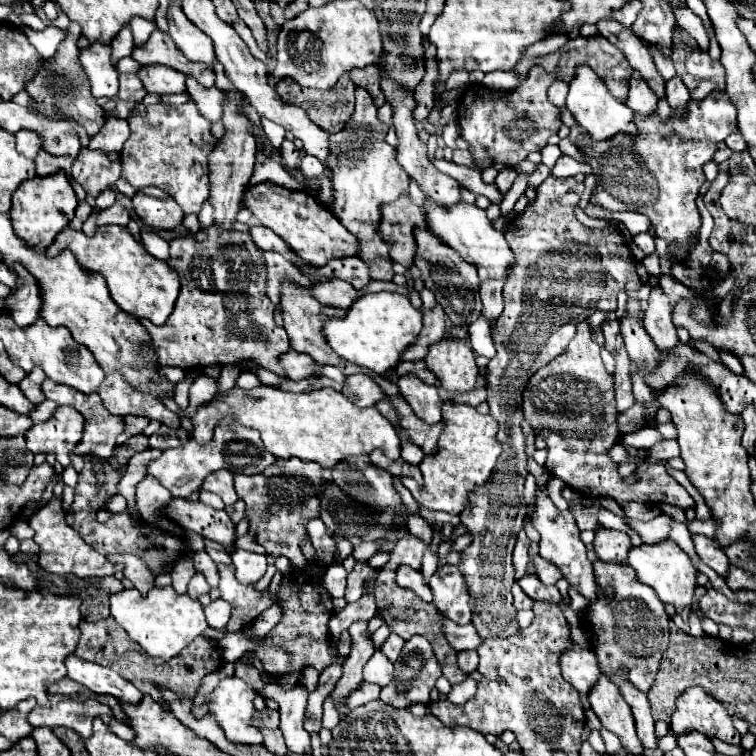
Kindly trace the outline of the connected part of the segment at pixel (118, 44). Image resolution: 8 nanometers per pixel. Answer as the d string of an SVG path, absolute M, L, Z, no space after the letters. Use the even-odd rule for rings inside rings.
M125 24L121 28L121 32L111 40L111 48L113 48L113 54L111 54L111 60L113 64L123 58L123 56L129 56L131 50L133 50L133 34L131 34L131 28Z

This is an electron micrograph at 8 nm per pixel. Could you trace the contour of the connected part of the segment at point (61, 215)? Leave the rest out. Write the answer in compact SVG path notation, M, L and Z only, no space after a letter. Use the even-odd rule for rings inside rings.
M55 172L51 176L35 176L29 182L23 182L15 194L13 194L13 206L11 206L11 222L15 234L25 240L27 244L45 250L51 246L53 238L71 222L77 208L77 196L73 194L73 188L69 186L69 178L65 172Z

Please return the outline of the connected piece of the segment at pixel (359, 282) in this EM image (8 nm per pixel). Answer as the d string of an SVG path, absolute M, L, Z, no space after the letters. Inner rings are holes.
M339 258L337 262L329 262L329 266L321 266L321 270L313 268L313 274L329 280L341 278L357 290L363 290L371 282L369 266L361 258Z

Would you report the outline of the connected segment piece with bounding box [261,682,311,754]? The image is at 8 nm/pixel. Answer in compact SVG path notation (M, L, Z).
M266 684L261 692L263 698L271 698L279 704L281 714L281 732L289 752L305 754L311 752L309 732L303 728L305 708L307 708L309 690L303 684L295 684L291 690L284 690L280 684Z

